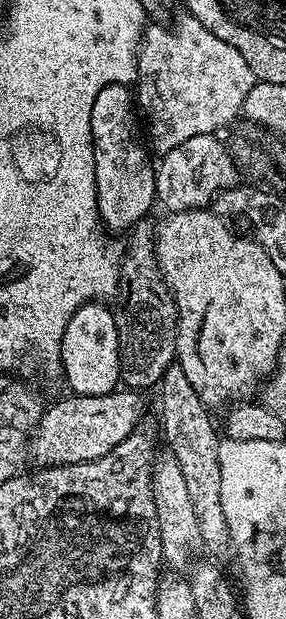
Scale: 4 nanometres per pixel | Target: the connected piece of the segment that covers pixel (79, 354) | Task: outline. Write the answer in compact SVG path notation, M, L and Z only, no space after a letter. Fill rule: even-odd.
M92 301L79 306L65 327L61 341L60 370L63 371L68 390L83 396L104 396L118 388L123 373L119 334L116 319L110 306Z

